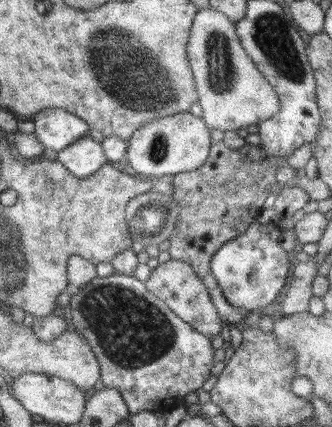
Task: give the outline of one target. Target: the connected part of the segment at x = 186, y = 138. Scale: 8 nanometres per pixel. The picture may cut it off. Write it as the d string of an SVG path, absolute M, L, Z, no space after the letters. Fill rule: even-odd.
M178 113L148 121L129 138L125 164L137 176L156 179L162 175L175 175L200 168L211 150L211 132L194 114Z

